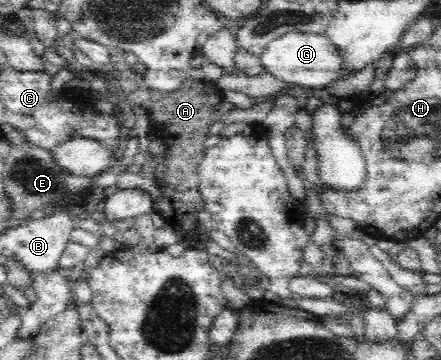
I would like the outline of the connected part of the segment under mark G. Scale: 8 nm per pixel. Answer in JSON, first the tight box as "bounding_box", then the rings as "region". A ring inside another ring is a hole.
{"bounding_box":[259,32,346,88],"region":[[[290,32],[270,44],[259,57],[261,65],[282,82],[302,88],[323,88],[346,75],[346,60],[325,33]]]}

